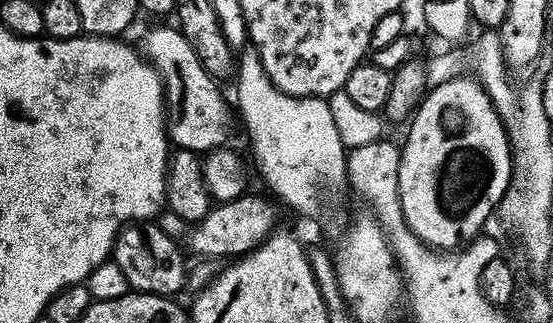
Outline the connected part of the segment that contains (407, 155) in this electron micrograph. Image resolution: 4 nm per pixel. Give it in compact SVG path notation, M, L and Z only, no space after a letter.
M473 78L467 79L440 84L426 95L424 103L412 117L413 129L409 132L409 141L403 144L399 172L405 220L428 247L445 254L453 254L472 245L486 231L485 223L496 214L497 207L504 202L513 184L513 148L505 133L506 121L485 91L485 85Z

